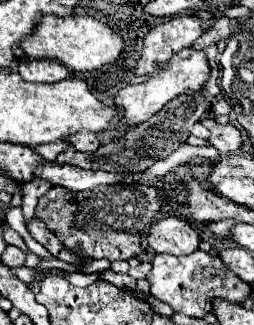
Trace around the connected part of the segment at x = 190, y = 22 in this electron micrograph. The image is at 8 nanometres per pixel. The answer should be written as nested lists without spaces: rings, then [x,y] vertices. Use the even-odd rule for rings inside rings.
[[[173,16],[165,24],[153,26],[143,38],[141,58],[133,72],[137,76],[153,74],[155,62],[167,62],[181,48],[191,46],[201,34],[201,20],[197,16]]]

